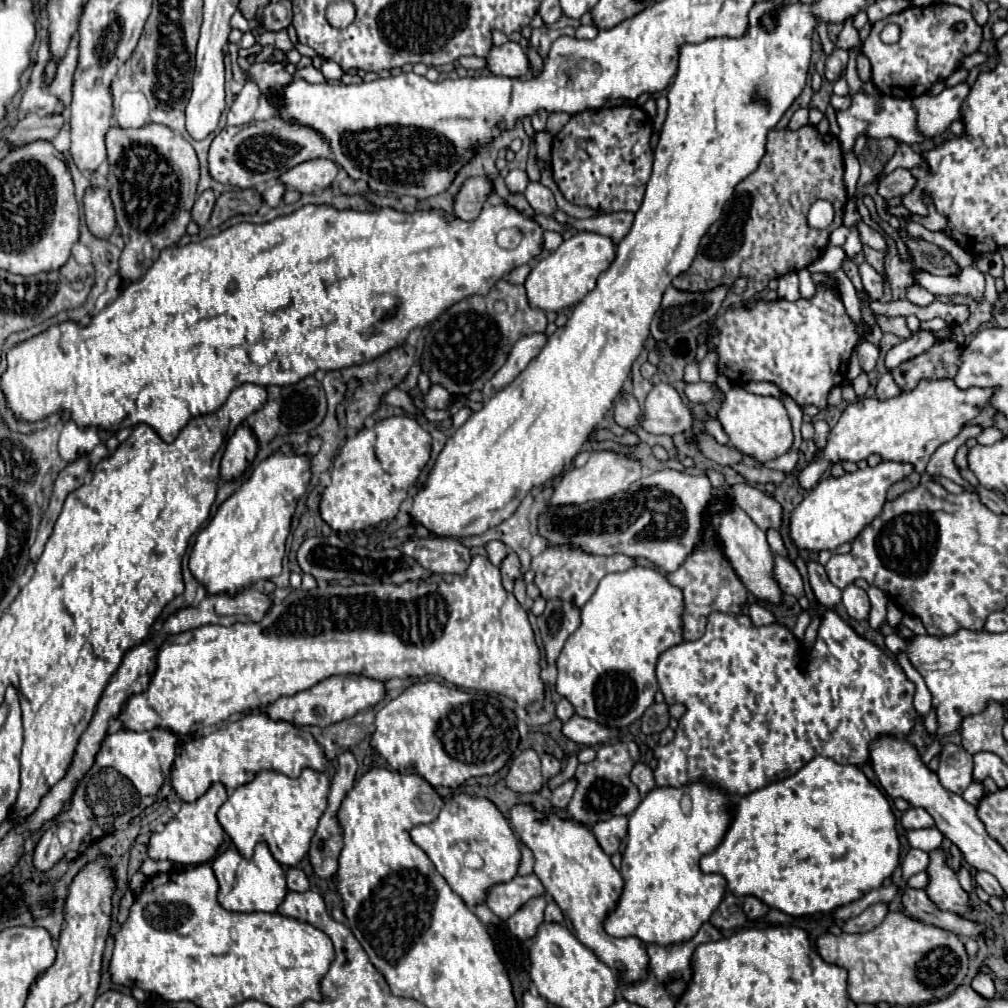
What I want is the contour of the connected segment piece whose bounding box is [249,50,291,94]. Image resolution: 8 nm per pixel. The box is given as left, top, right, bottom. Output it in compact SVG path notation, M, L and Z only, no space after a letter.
M275 50L275 58L271 64L267 62L255 62L249 70L249 78L253 78L259 88L267 94L275 92L277 88L285 86L291 82L291 74L287 74L281 66L281 62L285 60L285 54L281 50Z

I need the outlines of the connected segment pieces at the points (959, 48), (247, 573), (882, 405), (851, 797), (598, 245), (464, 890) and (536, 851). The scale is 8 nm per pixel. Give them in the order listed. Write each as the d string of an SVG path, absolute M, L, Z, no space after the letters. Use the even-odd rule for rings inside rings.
M951 4L907 8L873 24L871 34L863 44L863 54L871 62L871 82L881 94L917 98L919 94L927 94L937 80L947 80L961 66L965 56L975 54L979 50L981 38L983 30L977 26L969 10ZM959 22L965 24L965 30L955 28ZM887 24L897 24L901 28L901 36L895 44L885 44L879 38Z
M283 444L261 460L251 478L219 504L215 516L199 532L189 560L193 576L205 584L209 594L225 590L237 592L239 588L249 588L257 580L269 580L281 574L285 540L291 532L297 500L307 492L313 474L311 468L311 454L301 454L291 444Z
M921 380L915 390L901 392L901 396L885 400L885 402L881 402L877 398L859 398L859 402L847 406L847 410L841 414L835 428L831 428L831 432L827 436L827 444L823 448L819 448L813 454L813 458L807 460L807 464L797 472L797 480L799 480L801 488L811 490L821 480L821 476L825 474L825 470L831 464L839 464L839 462L845 462L845 460L857 464L861 460L867 460L871 454L879 454L883 460L889 460L889 462L911 464L919 474L925 476L925 466L927 466L931 454L943 442L949 442L951 438L955 438L959 434L959 430L981 412L981 408L989 402L991 392L993 390L987 390L987 388L959 390L953 380L935 380L935 382Z
M815 756L797 774L759 788L731 806L731 824L715 852L701 858L701 870L721 874L733 896L755 894L761 902L789 916L827 914L879 888L899 864L895 816L885 794L857 766L843 766Z
M577 232L569 240L563 240L563 244L555 252L539 260L537 266L531 270L525 282L529 304L533 308L551 310L551 312L577 304L597 286L599 276L615 260L615 250L617 244L611 238L595 232Z
M455 794L445 800L437 820L425 826L415 826L411 830L411 840L429 856L437 872L469 908L483 904L487 886L515 878L521 864L519 840L503 814L489 800L473 798L467 794Z
M531 802L515 804L511 808L511 824L519 834L523 846L535 856L535 874L543 882L547 894L559 904L573 926L573 934L581 944L591 948L599 960L609 968L621 970L629 982L643 980L647 974L647 952L639 938L613 938L603 930L603 918L615 908L623 890L623 878L613 868L609 856L601 850L595 836L571 818L537 810Z

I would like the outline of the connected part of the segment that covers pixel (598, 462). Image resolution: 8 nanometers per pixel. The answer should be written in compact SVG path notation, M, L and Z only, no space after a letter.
M593 452L585 466L569 470L559 480L559 484L555 486L555 490L551 494L549 504L551 506L571 506L571 504L577 506L577 504L583 504L589 500L605 500L605 498L615 496L617 492L627 490L627 486L631 486L641 476L643 476L643 470L637 460L629 460L629 458L613 454L613 452Z

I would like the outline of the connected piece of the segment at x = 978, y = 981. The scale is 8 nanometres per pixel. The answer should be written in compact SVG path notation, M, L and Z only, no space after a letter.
M979 972L979 974L973 978L971 986L973 986L973 990L975 990L977 994L981 994L981 996L983 996L983 998L987 998L987 1000L995 996L993 976L991 976L989 972Z

